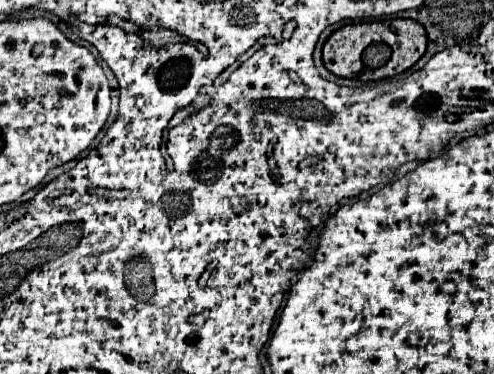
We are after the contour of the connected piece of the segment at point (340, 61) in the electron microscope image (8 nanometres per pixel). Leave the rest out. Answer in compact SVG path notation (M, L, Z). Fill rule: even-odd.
M390 18L390 20L374 20L374 22L342 26L326 40L322 56L324 56L324 66L330 72L334 72L336 76L358 78L358 80L382 80L382 78L392 78L392 76L408 70L410 66L414 66L424 56L426 44L428 44L428 36L420 22L406 20L406 18ZM372 42L384 42L392 50L390 60L384 62L380 68L366 68L362 62L362 52Z

